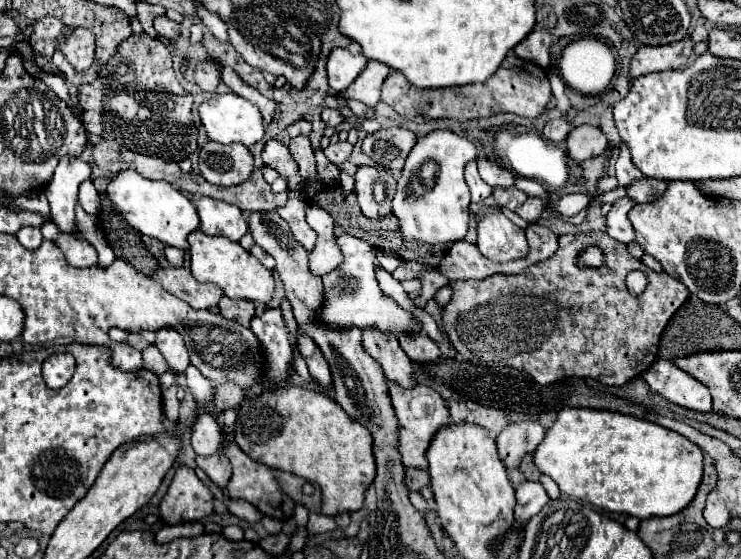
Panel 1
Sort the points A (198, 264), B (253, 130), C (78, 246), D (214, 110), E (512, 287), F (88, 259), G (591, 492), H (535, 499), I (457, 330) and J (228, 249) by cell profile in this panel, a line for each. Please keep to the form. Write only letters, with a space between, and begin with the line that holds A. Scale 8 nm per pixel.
A J
B D
C F
E I
G
H

